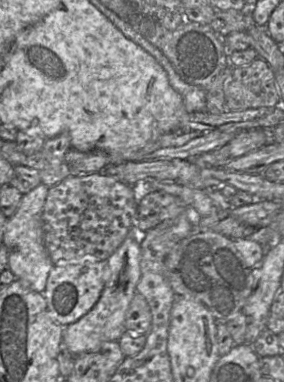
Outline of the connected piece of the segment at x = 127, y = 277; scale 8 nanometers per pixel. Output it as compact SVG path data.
M137 223L133 226L133 232L126 237L118 249L109 257L109 279L105 284L104 290L95 306L82 318L64 328L63 342L73 354L96 352L104 342L118 341L126 332L125 318L129 305L137 293L136 287L141 277L141 241L144 239L142 234L139 237Z

